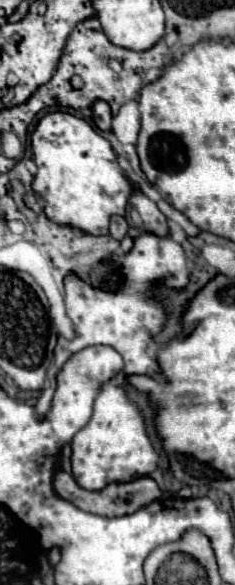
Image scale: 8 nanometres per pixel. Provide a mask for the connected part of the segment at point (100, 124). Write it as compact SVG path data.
M96 101L92 105L92 121L94 121L94 125L98 129L102 129L102 131L108 131L110 129L110 119L112 119L112 115L110 115L108 103L106 101Z

